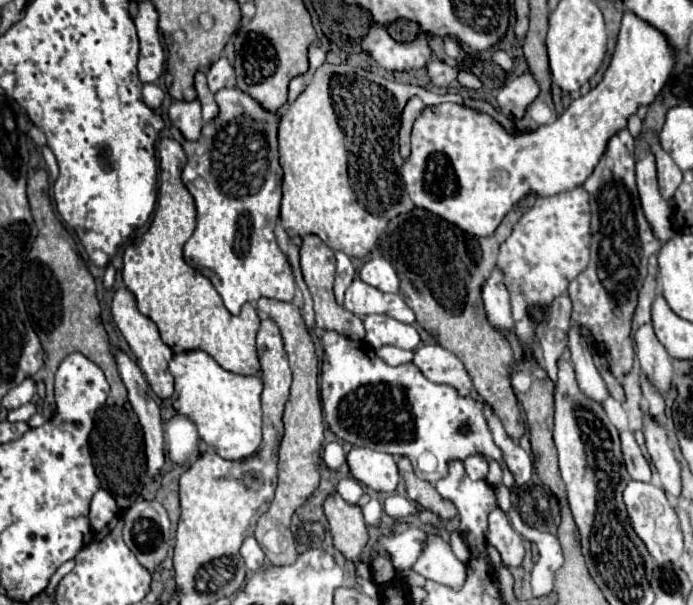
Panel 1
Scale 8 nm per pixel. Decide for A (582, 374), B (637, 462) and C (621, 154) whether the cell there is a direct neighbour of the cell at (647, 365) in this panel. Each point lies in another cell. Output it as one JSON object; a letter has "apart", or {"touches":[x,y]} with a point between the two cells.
{"A":"apart","B":"apart","C":{"touches":[634,344]}}

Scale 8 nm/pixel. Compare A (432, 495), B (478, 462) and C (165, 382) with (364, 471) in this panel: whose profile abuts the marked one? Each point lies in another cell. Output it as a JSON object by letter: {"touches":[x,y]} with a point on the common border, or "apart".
{"A":{"touches":[398,470]},"B":"apart","C":"apart"}

